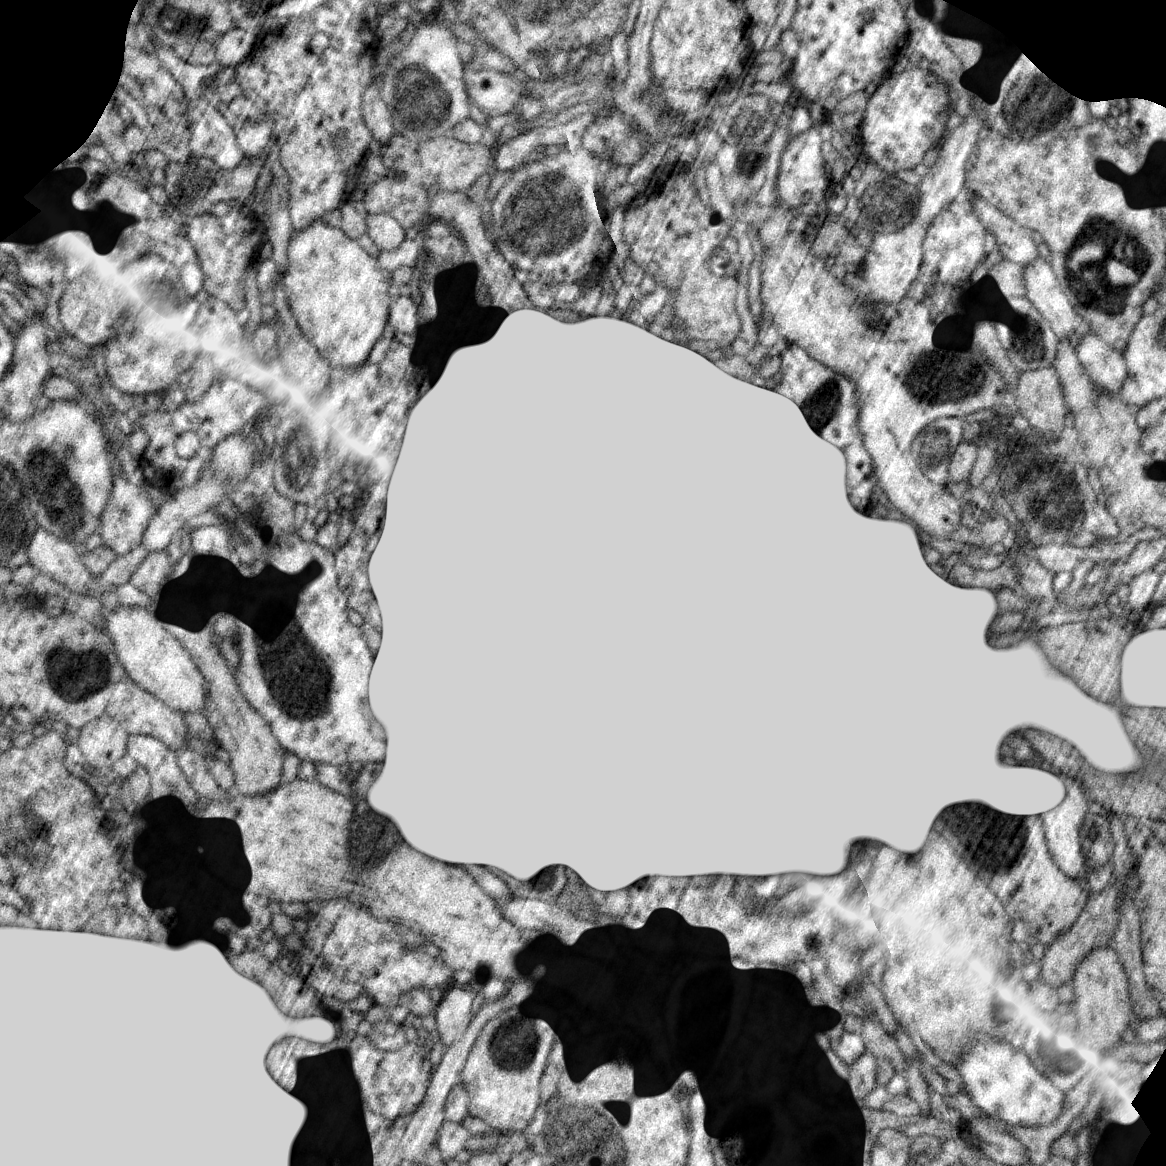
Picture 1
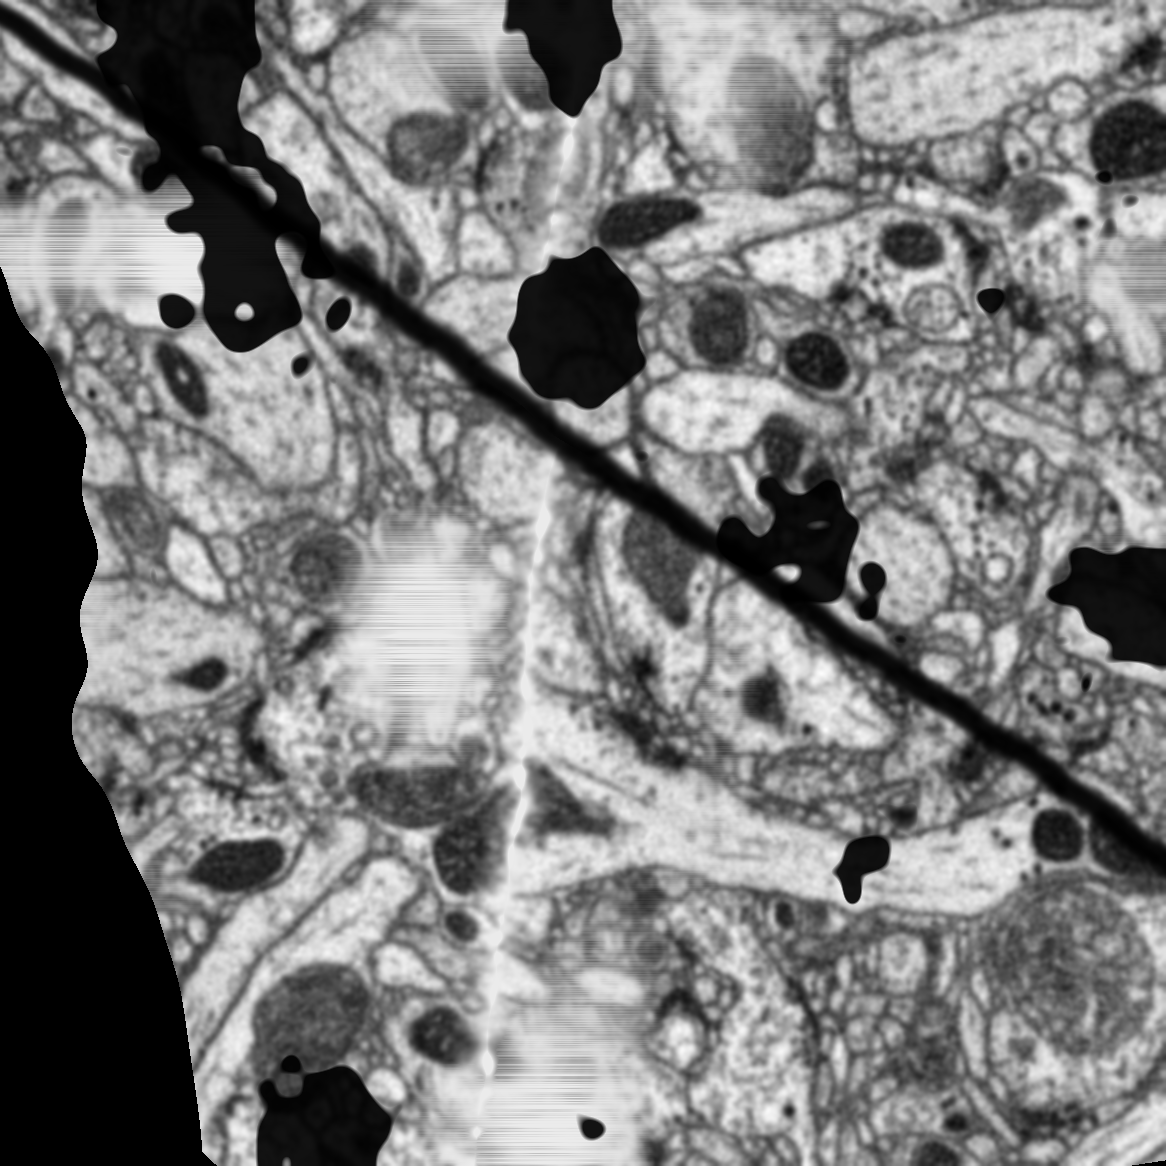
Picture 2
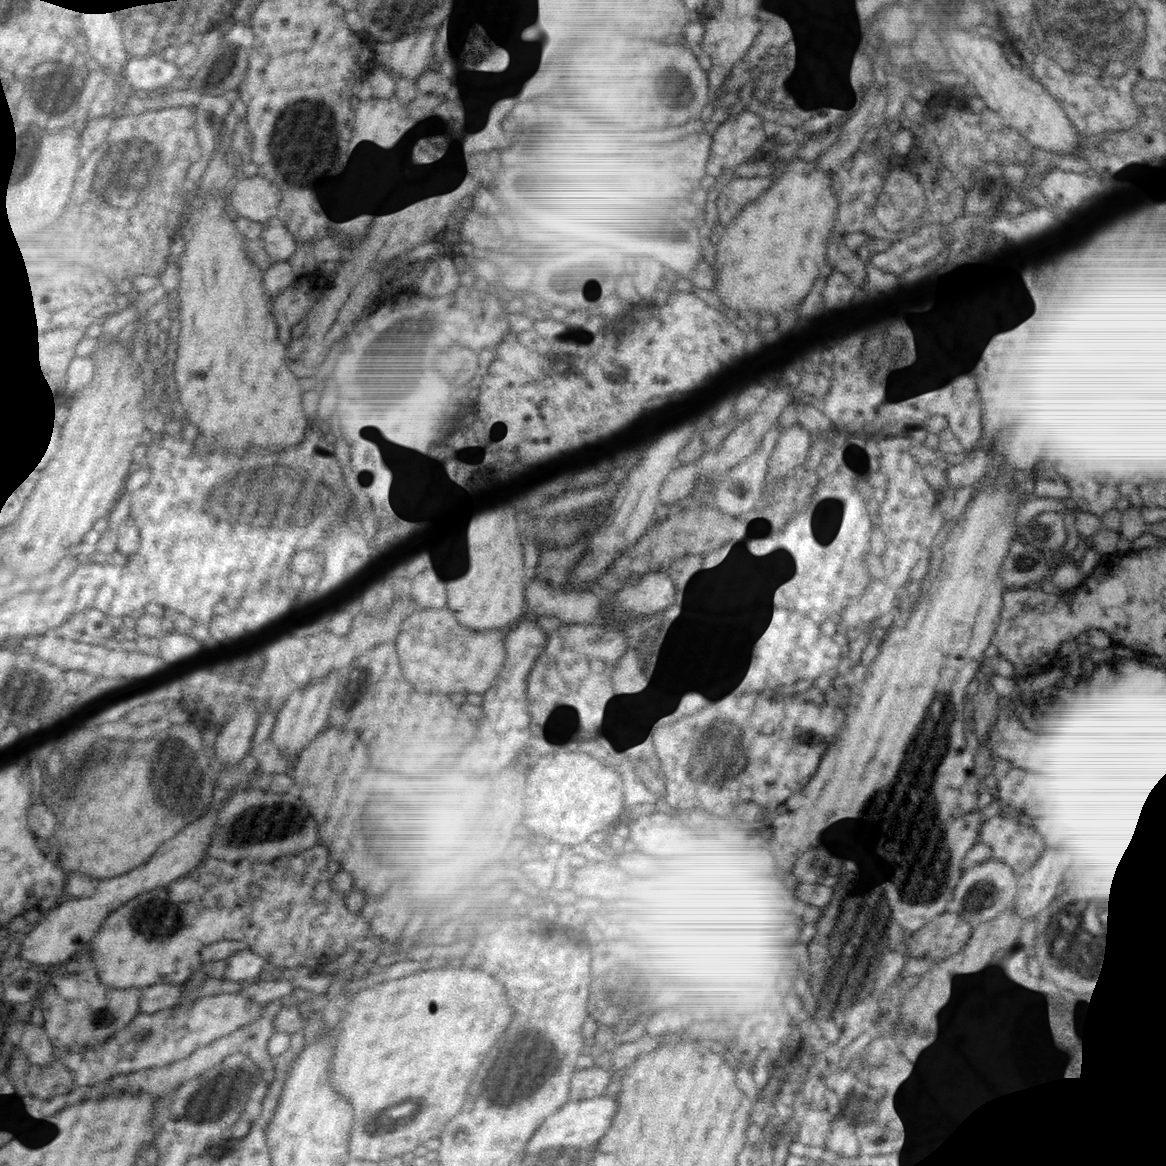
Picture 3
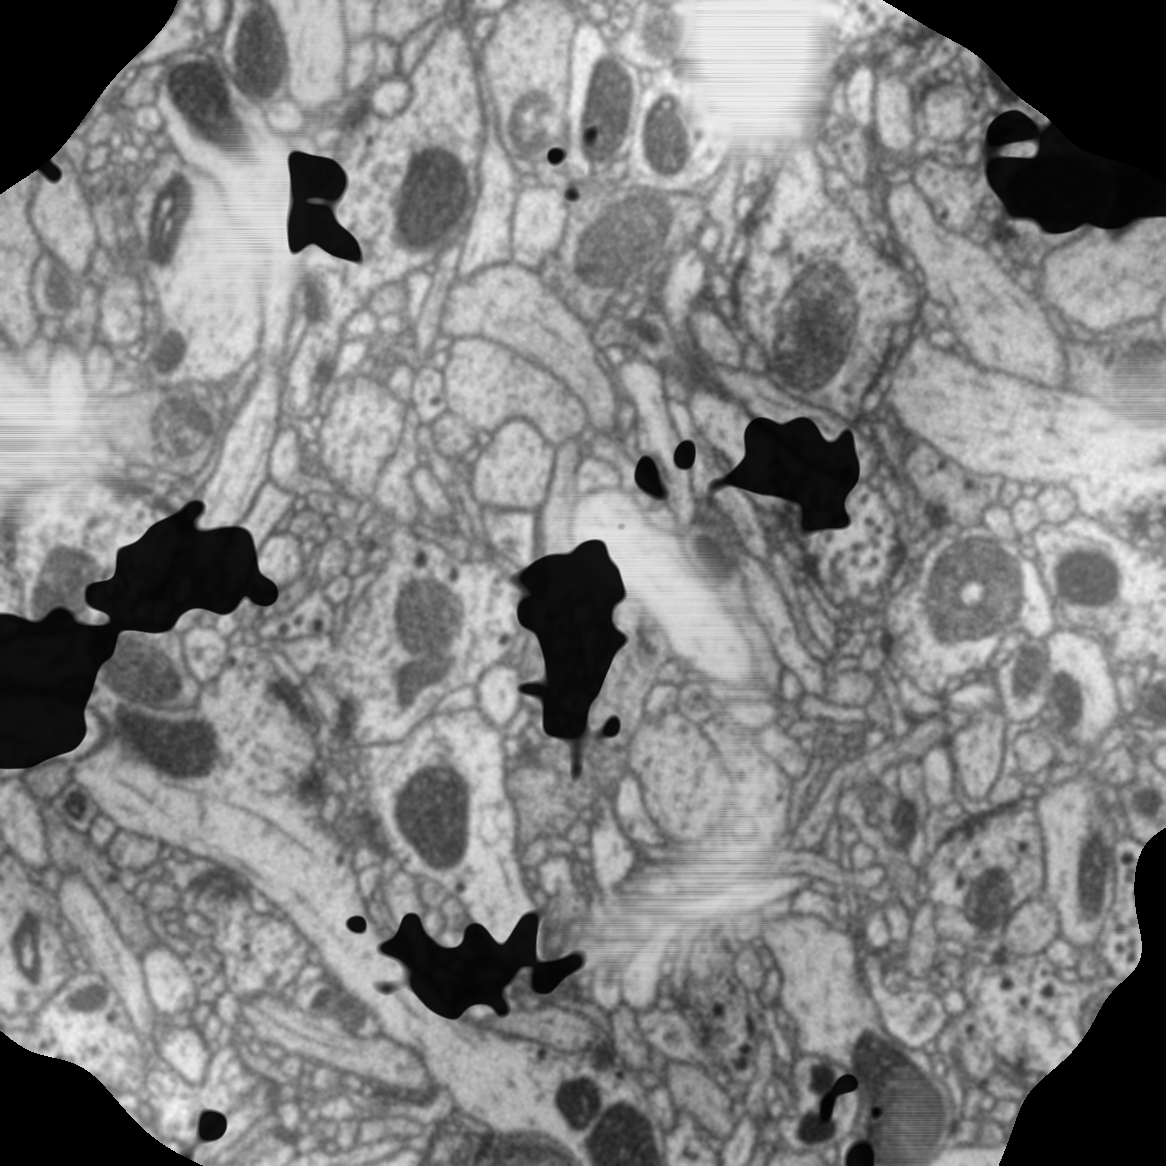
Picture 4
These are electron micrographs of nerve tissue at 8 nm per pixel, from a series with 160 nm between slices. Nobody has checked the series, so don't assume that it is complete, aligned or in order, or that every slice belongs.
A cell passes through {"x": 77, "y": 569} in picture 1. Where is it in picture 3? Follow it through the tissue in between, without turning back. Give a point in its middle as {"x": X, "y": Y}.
{"x": 410, "y": 55}

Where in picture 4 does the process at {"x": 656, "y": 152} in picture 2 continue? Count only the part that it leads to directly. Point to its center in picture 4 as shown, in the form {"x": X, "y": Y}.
{"x": 716, "y": 339}

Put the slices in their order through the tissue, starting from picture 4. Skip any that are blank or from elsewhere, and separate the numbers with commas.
4, 2, 3, 1

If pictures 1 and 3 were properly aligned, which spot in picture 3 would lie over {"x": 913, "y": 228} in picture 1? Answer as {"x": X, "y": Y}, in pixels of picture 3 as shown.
{"x": 1026, "y": 748}

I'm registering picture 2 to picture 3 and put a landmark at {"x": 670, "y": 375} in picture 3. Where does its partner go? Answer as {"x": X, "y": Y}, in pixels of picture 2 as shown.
{"x": 952, "y": 531}

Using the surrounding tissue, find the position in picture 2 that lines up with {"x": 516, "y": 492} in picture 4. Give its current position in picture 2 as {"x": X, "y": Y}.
{"x": 608, "y": 439}

